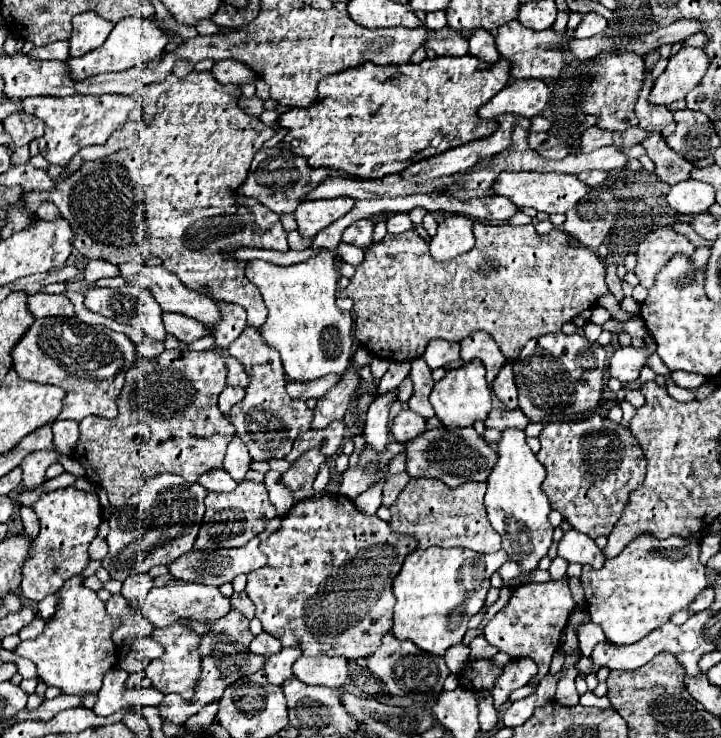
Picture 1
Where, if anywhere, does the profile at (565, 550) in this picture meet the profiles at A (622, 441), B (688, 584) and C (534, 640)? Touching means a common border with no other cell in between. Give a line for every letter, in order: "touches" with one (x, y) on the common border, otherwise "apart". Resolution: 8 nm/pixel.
A: touches (584, 533)
B: touches (595, 567)
C: apart

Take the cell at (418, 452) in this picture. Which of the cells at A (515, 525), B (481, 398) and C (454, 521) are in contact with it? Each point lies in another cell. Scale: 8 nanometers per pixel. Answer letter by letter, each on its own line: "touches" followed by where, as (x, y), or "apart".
A: touches (494, 464)
B: touches (457, 426)
C: touches (445, 483)

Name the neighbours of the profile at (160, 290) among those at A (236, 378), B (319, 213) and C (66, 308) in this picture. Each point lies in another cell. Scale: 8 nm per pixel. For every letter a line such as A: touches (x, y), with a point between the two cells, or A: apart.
A: apart
B: apart
C: apart

